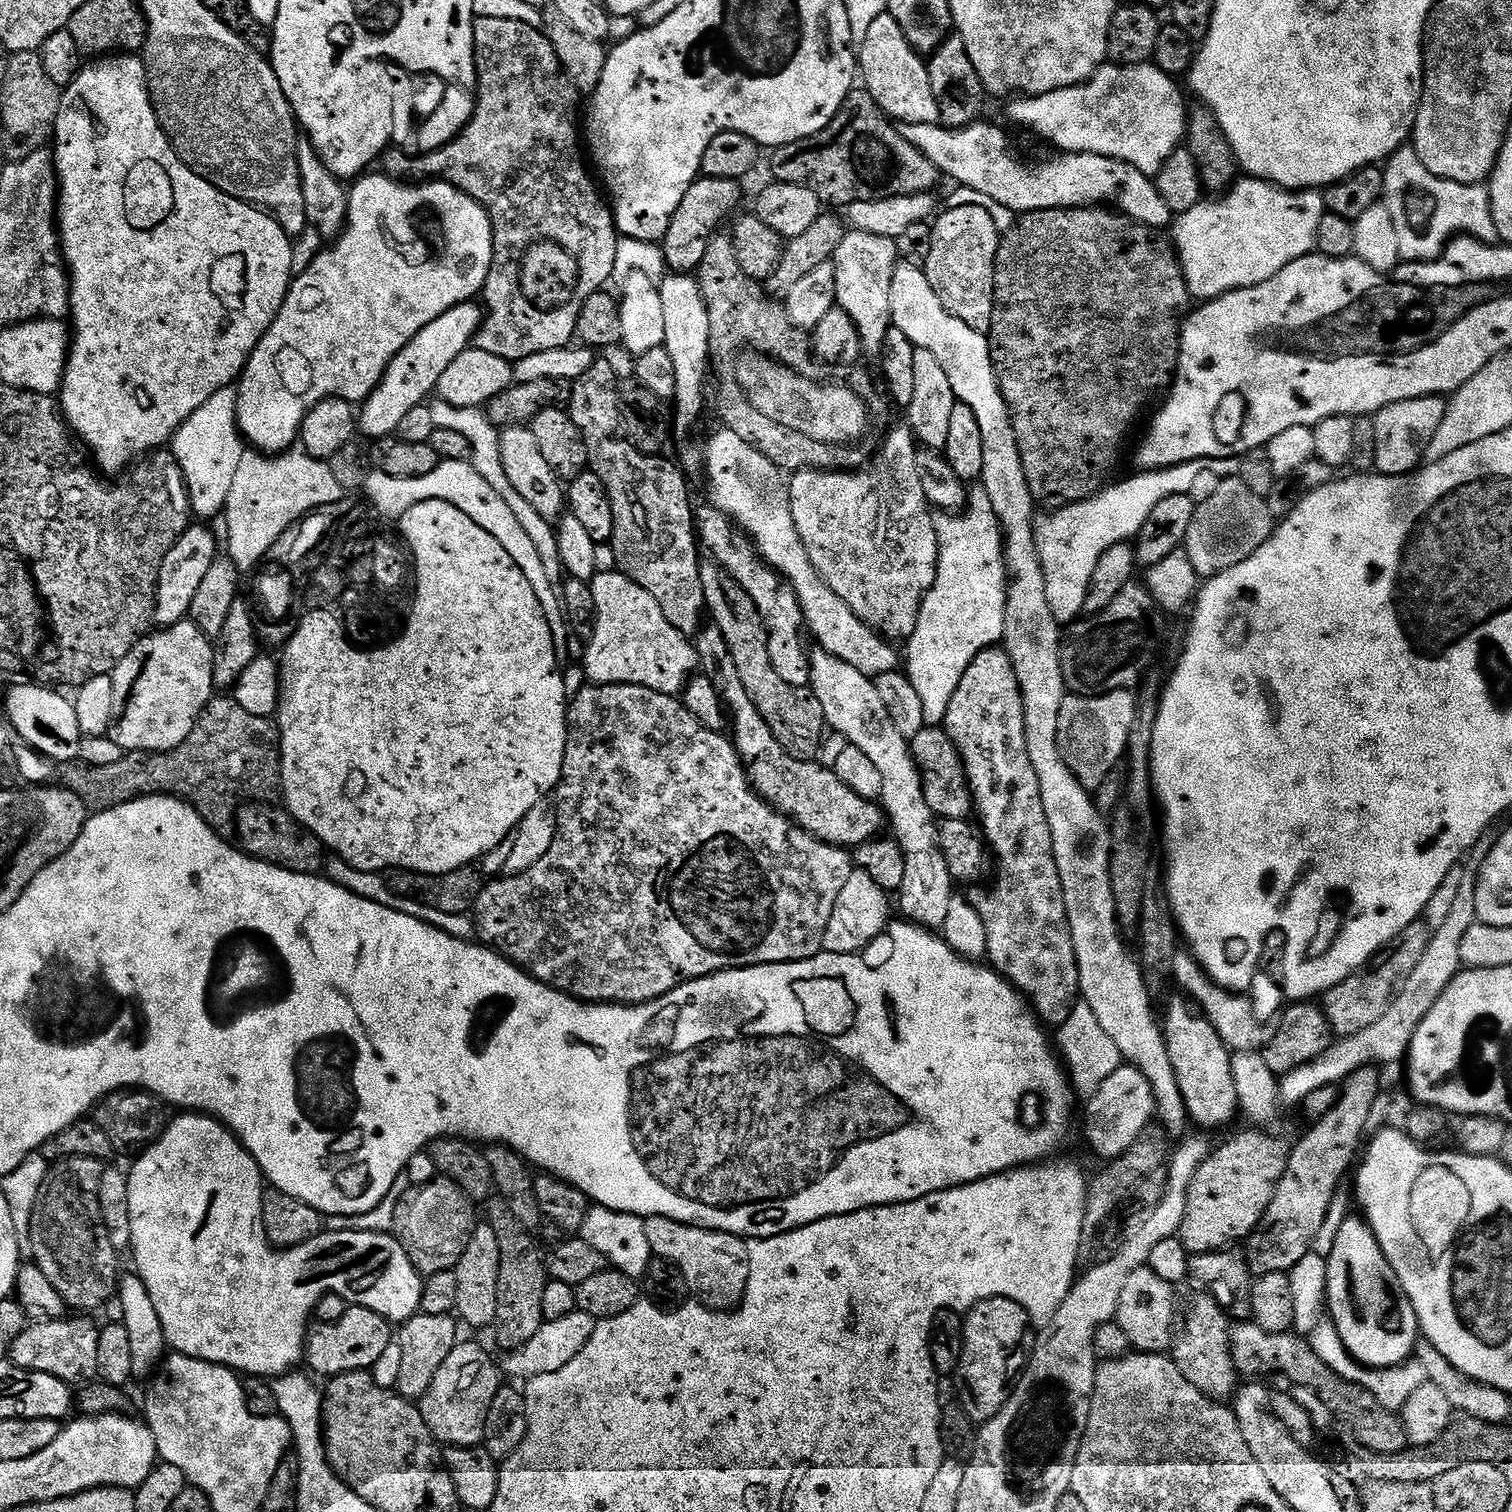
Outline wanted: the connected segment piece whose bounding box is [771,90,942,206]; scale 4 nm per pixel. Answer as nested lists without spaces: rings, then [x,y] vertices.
[[[854,90],[842,102],[838,114],[818,134],[807,136],[805,140],[783,144],[771,153],[773,181],[782,184],[806,186],[818,194],[821,205],[841,204],[847,206],[854,202],[870,202],[895,196],[909,196],[932,192],[942,175],[922,150],[902,138],[899,127],[885,116],[876,104],[876,99],[867,90]]]

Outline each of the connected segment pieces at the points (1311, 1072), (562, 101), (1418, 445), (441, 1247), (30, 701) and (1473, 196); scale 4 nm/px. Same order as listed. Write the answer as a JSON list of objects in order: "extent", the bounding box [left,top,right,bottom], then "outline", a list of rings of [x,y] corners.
[{"extent":[1279,871,1478,1105],"outline":[[[1465,871],[1462,887],[1458,889],[1458,899],[1455,900],[1450,915],[1443,926],[1434,929],[1430,946],[1426,946],[1426,954],[1422,954],[1422,962],[1418,962],[1418,966],[1414,966],[1414,974],[1410,975],[1409,984],[1386,1011],[1386,1014],[1382,1015],[1381,1020],[1352,1037],[1337,1039],[1326,1050],[1326,1054],[1304,1064],[1301,1068],[1295,1068],[1293,1072],[1288,1072],[1279,1081],[1280,1098],[1285,1105],[1303,1105],[1306,1094],[1311,1094],[1313,1090],[1319,1090],[1322,1086],[1339,1085],[1360,1068],[1396,1064],[1399,1060],[1401,1063],[1407,1057],[1408,1047],[1412,1045],[1412,1039],[1420,1023],[1430,1014],[1430,1010],[1438,1002],[1438,998],[1442,998],[1442,994],[1450,986],[1454,977],[1462,971],[1460,963],[1462,938],[1465,937],[1466,930],[1470,930],[1470,926],[1478,923],[1476,919],[1476,878],[1475,871]]]},{"extent":[382,16,618,362],"outline":[[[477,16],[477,17],[475,17],[475,20],[474,20],[474,50],[475,50],[475,51],[476,51],[476,109],[475,109],[475,110],[474,110],[474,114],[473,114],[473,115],[472,115],[472,121],[471,121],[471,122],[470,122],[470,123],[469,123],[469,124],[468,124],[468,125],[467,125],[467,126],[466,126],[466,127],[464,127],[464,130],[463,130],[463,131],[462,131],[462,132],[460,132],[460,133],[458,133],[458,135],[456,135],[456,136],[455,136],[455,138],[454,138],[454,139],[453,139],[453,140],[451,140],[451,142],[449,142],[449,144],[447,144],[447,145],[446,145],[446,146],[445,146],[445,148],[437,148],[437,149],[436,149],[436,151],[435,151],[435,152],[426,152],[426,151],[421,151],[421,152],[420,152],[420,153],[419,153],[419,155],[420,155],[420,156],[403,156],[403,154],[402,154],[402,153],[400,153],[400,152],[392,152],[392,151],[393,151],[393,150],[388,150],[388,151],[385,151],[385,153],[384,153],[384,155],[383,155],[383,157],[382,157],[382,165],[383,165],[383,164],[384,164],[384,168],[382,168],[382,172],[383,172],[383,175],[386,175],[386,176],[391,176],[391,177],[392,177],[392,179],[393,179],[393,180],[398,180],[398,181],[401,181],[401,182],[427,182],[427,181],[430,181],[430,180],[446,180],[446,181],[448,181],[448,183],[450,183],[450,184],[453,184],[453,186],[455,186],[455,188],[457,188],[457,189],[458,189],[458,190],[462,190],[462,191],[463,191],[463,192],[464,192],[464,193],[466,193],[466,195],[468,195],[468,196],[469,196],[469,197],[470,197],[470,198],[474,198],[474,199],[475,199],[475,200],[476,200],[476,201],[477,201],[477,202],[479,202],[479,204],[480,204],[480,205],[482,205],[482,206],[483,206],[483,207],[484,207],[484,208],[485,208],[485,210],[486,210],[486,211],[487,211],[487,212],[488,212],[488,216],[489,216],[489,217],[490,217],[490,218],[491,218],[491,220],[492,220],[492,237],[493,237],[493,238],[494,238],[494,254],[493,254],[493,255],[492,255],[492,265],[491,265],[491,266],[490,266],[490,274],[489,274],[489,275],[488,275],[488,277],[487,277],[487,278],[486,278],[486,282],[485,282],[485,283],[484,283],[484,291],[483,291],[483,293],[482,293],[482,308],[483,308],[483,311],[484,311],[484,313],[483,313],[483,316],[482,316],[482,323],[481,323],[481,325],[480,325],[480,328],[479,328],[479,329],[478,329],[478,330],[477,330],[477,331],[476,331],[476,339],[475,339],[475,341],[474,341],[474,347],[476,347],[476,348],[477,348],[477,349],[478,349],[478,350],[486,350],[486,354],[498,354],[498,358],[502,358],[502,359],[503,359],[503,360],[507,360],[507,361],[509,361],[509,362],[515,362],[515,361],[518,361],[518,360],[521,360],[521,359],[522,359],[522,358],[530,358],[530,354],[542,354],[542,350],[558,350],[558,349],[559,349],[559,348],[567,348],[567,347],[569,347],[569,345],[571,345],[571,344],[572,344],[572,343],[573,343],[573,340],[574,340],[574,337],[575,337],[575,335],[576,335],[576,323],[577,323],[577,322],[578,322],[578,310],[582,310],[582,302],[586,302],[586,298],[590,298],[590,294],[594,294],[594,293],[595,293],[595,292],[599,292],[599,291],[601,291],[601,289],[603,289],[603,288],[604,288],[604,287],[605,287],[605,285],[607,285],[607,284],[604,284],[604,283],[606,283],[606,282],[607,282],[607,280],[608,280],[608,279],[610,279],[610,278],[611,278],[611,276],[612,276],[612,272],[613,272],[613,273],[615,273],[615,272],[616,272],[616,271],[617,271],[617,267],[616,267],[616,241],[617,241],[617,239],[618,239],[618,233],[617,233],[617,230],[616,230],[616,220],[615,220],[615,218],[614,218],[614,217],[613,217],[613,216],[612,216],[612,210],[611,210],[611,207],[610,207],[610,204],[609,204],[609,201],[608,201],[608,200],[607,200],[607,199],[605,199],[605,197],[604,197],[604,196],[603,196],[603,195],[601,195],[601,193],[600,193],[600,196],[601,196],[601,197],[600,197],[600,196],[599,196],[599,194],[598,194],[598,193],[596,193],[596,184],[597,184],[597,181],[596,181],[596,180],[595,180],[595,179],[594,179],[594,176],[593,176],[593,173],[592,173],[592,172],[591,172],[591,171],[590,171],[590,168],[589,168],[589,165],[588,165],[588,164],[587,164],[587,163],[586,163],[586,160],[585,160],[585,164],[586,164],[586,165],[584,165],[584,160],[583,160],[583,158],[582,158],[582,157],[580,157],[580,144],[581,144],[581,148],[582,148],[582,136],[581,136],[581,133],[580,133],[580,132],[579,132],[579,131],[578,131],[578,120],[577,120],[577,124],[576,124],[576,99],[578,99],[578,93],[577,93],[577,91],[576,91],[576,89],[575,89],[575,87],[574,87],[574,85],[573,85],[573,83],[572,83],[572,81],[571,81],[571,80],[569,80],[569,79],[568,79],[568,77],[567,77],[567,76],[565,76],[565,75],[564,75],[564,69],[563,69],[563,68],[561,68],[561,66],[560,66],[560,55],[558,55],[558,54],[557,54],[557,53],[556,53],[556,51],[555,51],[555,50],[554,50],[554,46],[553,46],[553,45],[552,45],[552,44],[551,44],[551,43],[550,43],[550,41],[548,41],[548,39],[547,39],[547,37],[546,37],[546,36],[545,36],[545,35],[544,35],[544,33],[543,33],[543,31],[541,31],[541,29],[539,29],[539,28],[535,28],[535,27],[534,27],[534,26],[532,26],[532,25],[527,25],[527,24],[526,24],[526,22],[524,22],[524,21],[511,21],[511,20],[510,20],[510,18],[490,18],[490,17],[480,17],[480,16]]]},{"extent":[1374,396,1446,476],"outline":[[[1423,396],[1413,400],[1394,402],[1374,416],[1375,471],[1381,476],[1406,476],[1421,467],[1426,450],[1442,426],[1442,414],[1446,414],[1444,396]]]},{"extent":[392,1178,477,1278],"outline":[[[435,1178],[410,1188],[408,1193],[405,1191],[401,1195],[394,1210],[392,1232],[396,1241],[404,1247],[410,1262],[425,1278],[439,1271],[455,1269],[476,1232],[477,1205],[449,1178]]]},{"extent":[6,682,82,762],"outline":[[[24,682],[17,688],[12,688],[8,692],[8,712],[6,719],[18,730],[20,737],[26,741],[34,751],[41,756],[47,756],[53,762],[72,762],[80,755],[80,741],[82,733],[78,726],[78,714],[76,713],[75,703],[64,696],[59,696],[59,691],[53,690],[48,686],[41,686],[36,682]]]},{"extent":[1383,146,1501,262],"outline":[[[1411,146],[1400,148],[1387,161],[1384,190],[1383,203],[1388,205],[1390,218],[1394,218],[1394,230],[1398,230],[1401,261],[1416,262],[1421,258],[1436,260],[1461,234],[1480,240],[1483,244],[1501,243],[1498,226],[1494,226],[1487,187],[1483,183],[1450,182],[1430,174]]]}]

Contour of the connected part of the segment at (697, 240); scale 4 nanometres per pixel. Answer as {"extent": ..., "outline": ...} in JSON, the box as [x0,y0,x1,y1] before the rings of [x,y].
{"extent":[662,178,741,274],"outline":[[[698,178],[686,190],[678,210],[670,218],[670,226],[662,241],[664,262],[672,274],[692,274],[699,269],[702,258],[706,256],[706,246],[717,235],[720,223],[740,204],[741,185],[735,180]]]}

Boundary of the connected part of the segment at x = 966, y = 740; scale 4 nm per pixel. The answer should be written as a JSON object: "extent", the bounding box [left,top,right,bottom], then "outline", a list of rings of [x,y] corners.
{"extent":[942,647,1081,1025],"outline":[[[1003,647],[988,648],[978,653],[974,662],[970,662],[962,682],[950,699],[942,727],[954,742],[960,760],[964,763],[974,812],[977,817],[980,815],[978,827],[994,857],[995,867],[996,864],[1000,867],[996,881],[988,889],[976,886],[966,896],[986,926],[987,963],[1032,1005],[1033,1012],[1045,1025],[1064,1024],[1066,1018],[1070,1018],[1070,1010],[1074,1010],[1081,999],[1078,962],[1074,954],[1070,922],[1066,918],[1066,898],[1062,898],[1062,878],[1058,878],[1050,822],[1046,822],[1046,806],[1042,806],[1038,774],[1034,774],[1034,766],[1030,766],[1030,750],[1026,750],[1022,694],[1014,666]]]}

